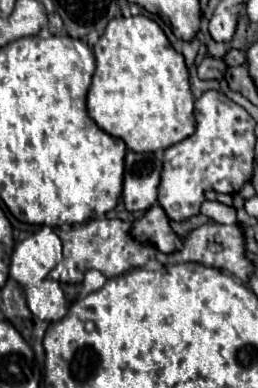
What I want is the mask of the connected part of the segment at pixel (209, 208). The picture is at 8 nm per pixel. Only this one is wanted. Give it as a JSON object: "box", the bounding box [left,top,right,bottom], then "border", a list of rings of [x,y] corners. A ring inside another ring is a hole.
{"box":[200,200,236,224],"border":[[[206,200],[200,209],[212,221],[220,221],[221,224],[233,224],[236,219],[236,211],[224,203]]]}

